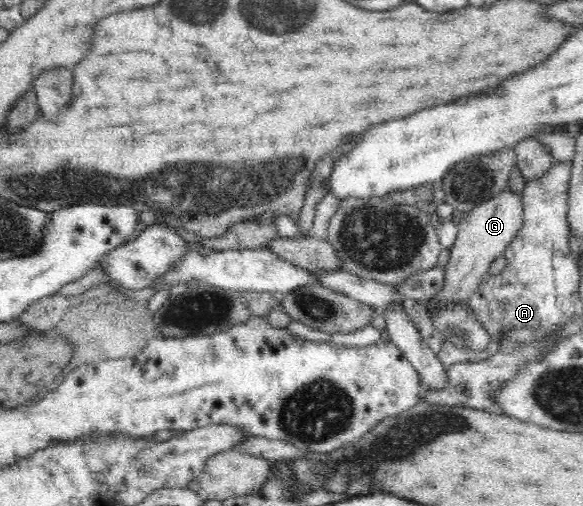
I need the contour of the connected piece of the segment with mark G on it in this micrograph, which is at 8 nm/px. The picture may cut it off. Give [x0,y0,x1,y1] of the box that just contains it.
[434,191,523,308]

